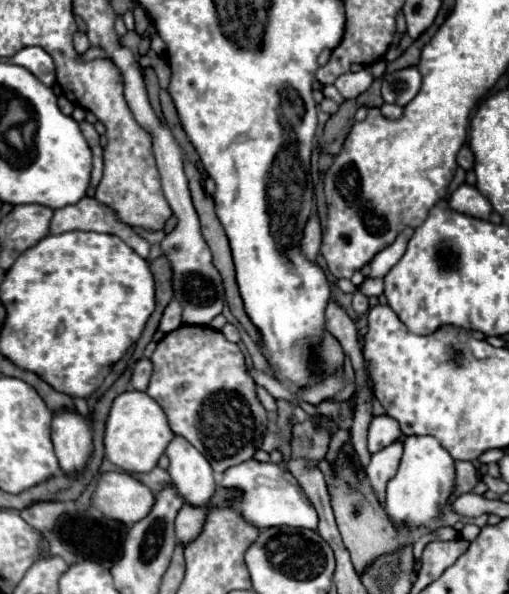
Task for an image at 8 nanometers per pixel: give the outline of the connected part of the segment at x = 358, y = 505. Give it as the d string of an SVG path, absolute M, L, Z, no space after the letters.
M347 441L341 447L335 463L321 461L319 469L325 475L327 489L331 495L331 507L335 513L335 521L337 521L339 533L343 537L343 543L351 553L351 561L355 565L357 573L361 573L367 565L371 565L375 557L401 547L399 533L397 533L395 525L391 523L391 519L387 517L381 503L377 501L377 497L375 497L375 493L373 493L373 489L371 489L371 485L369 485L369 481L361 469L359 457L357 457L351 441Z

